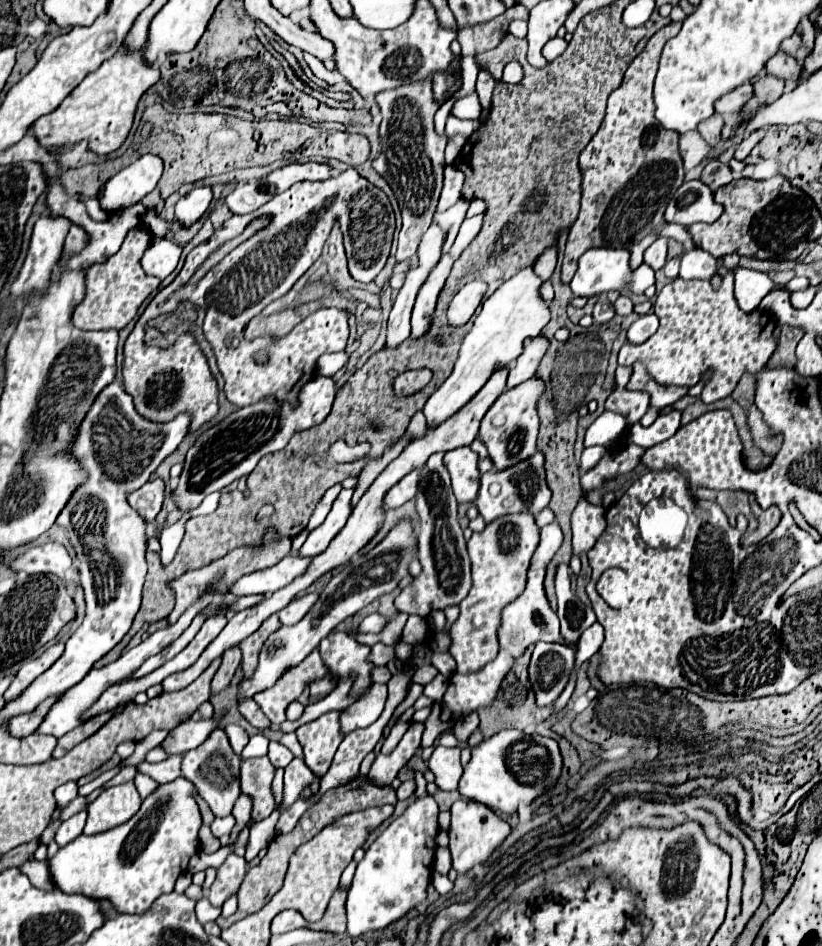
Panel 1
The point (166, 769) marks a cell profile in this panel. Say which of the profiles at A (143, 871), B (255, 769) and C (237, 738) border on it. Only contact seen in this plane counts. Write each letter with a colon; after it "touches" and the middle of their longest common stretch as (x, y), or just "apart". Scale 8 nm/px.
A: touches (170, 781)
B: apart
C: apart

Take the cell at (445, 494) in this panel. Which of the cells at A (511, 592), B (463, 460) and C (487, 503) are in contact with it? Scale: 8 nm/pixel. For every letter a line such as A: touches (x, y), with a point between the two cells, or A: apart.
A: touches (470, 571)
B: touches (450, 479)
C: apart

